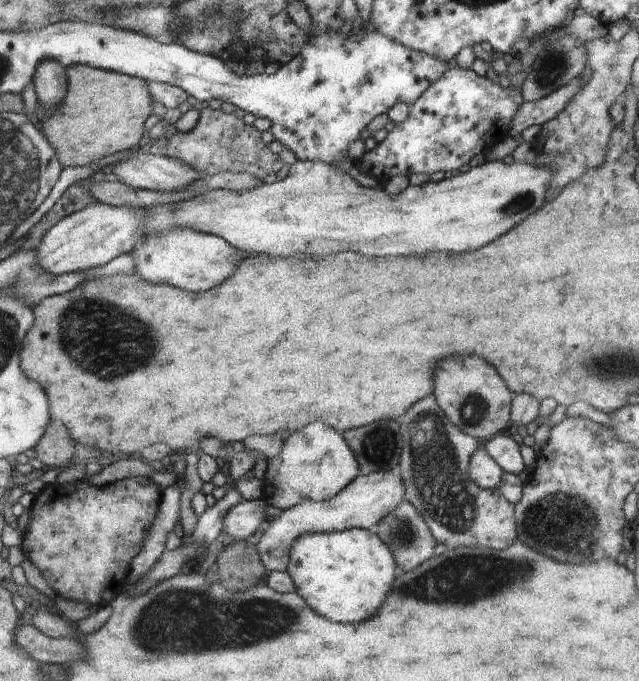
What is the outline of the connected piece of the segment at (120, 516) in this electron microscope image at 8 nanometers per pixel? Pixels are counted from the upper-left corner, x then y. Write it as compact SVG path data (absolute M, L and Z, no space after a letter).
M140 476L128 477L110 484L97 487L93 482L76 481L74 483L52 483L47 484L42 489L42 492L36 496L31 504L30 524L22 533L22 542L20 544L26 559L30 559L32 564L43 574L46 580L45 586L50 585L59 596L63 596L68 600L78 600L88 605L93 605L94 608L100 608L111 604L112 600L124 592L125 584L127 583L127 574L131 568L132 559L140 552L142 542L146 540L147 530L157 515L159 504L161 503L162 491L152 481L151 478L140 478Z

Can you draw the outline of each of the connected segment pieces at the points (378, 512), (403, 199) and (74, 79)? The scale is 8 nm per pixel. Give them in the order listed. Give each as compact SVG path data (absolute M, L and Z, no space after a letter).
M378 471L358 475L340 494L327 501L304 499L291 509L283 510L278 519L268 520L268 528L259 537L254 537L254 546L266 571L286 571L290 564L293 542L302 535L313 532L330 532L351 529L352 527L375 531L386 515L396 510L405 500L405 485L400 472Z
M296 161L290 165L290 171L288 176L283 180L276 181L272 184L262 183L255 186L253 189L245 190L243 192L227 191L226 189L208 190L204 189L199 195L176 201L175 203L160 203L156 206L149 207L151 211L150 216L145 222L145 234L150 236L156 233L169 233L170 231L177 231L178 229L194 229L199 233L206 233L209 235L222 237L222 240L227 240L234 248L238 250L244 250L249 253L262 253L272 254L272 256L292 256L292 254L298 254L298 252L306 252L306 254L336 254L336 252L342 252L342 250L354 250L354 252L362 252L362 254L370 254L370 256L398 256L398 254L422 254L422 252L428 252L428 250L446 250L446 252L470 252L470 250L476 250L488 242L492 242L494 238L502 236L504 232L508 232L512 226L516 226L518 222L522 222L524 219L528 219L530 214L540 209L546 200L546 188L551 184L554 170L553 167L545 165L544 167L538 165L525 164L519 161L515 161L512 164L505 164L501 161L487 161L483 165L471 168L463 174L452 176L451 178L445 178L439 182L428 181L421 185L409 185L401 192L400 195L390 196L390 193L386 193L384 188L375 189L362 187L357 183L349 173L342 170L341 167L337 167L334 164L329 165L322 161Z
M75 64L68 68L68 92L61 100L61 106L56 111L40 111L43 132L46 138L52 138L54 150L62 168L67 166L82 166L84 162L96 162L108 154L116 154L136 146L144 134L144 122L152 114L150 106L150 91L148 84L140 77L123 75L97 69L83 64Z

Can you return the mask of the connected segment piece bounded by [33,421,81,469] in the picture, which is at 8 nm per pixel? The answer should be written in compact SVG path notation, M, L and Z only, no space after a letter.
M54 421L50 422L43 438L33 449L37 459L52 469L76 458L76 454L81 452L69 429Z

